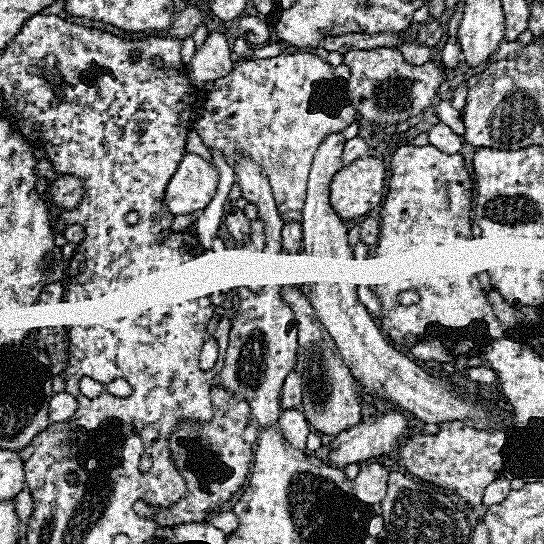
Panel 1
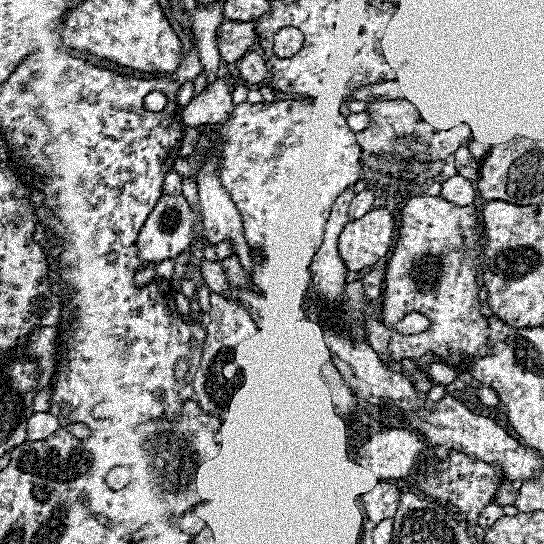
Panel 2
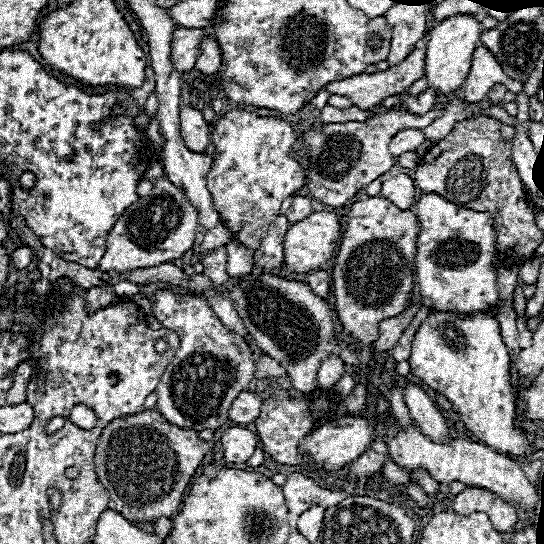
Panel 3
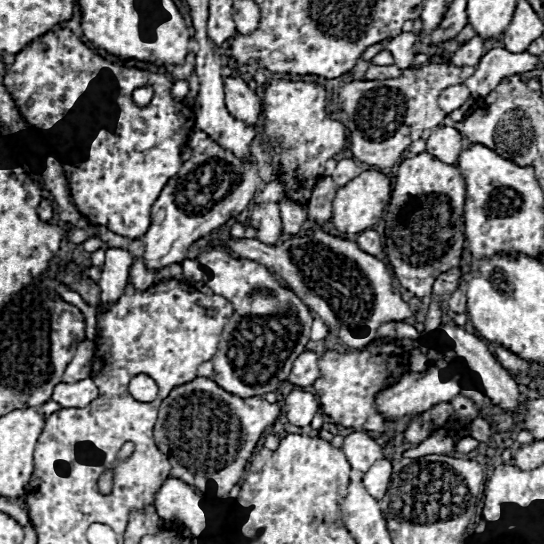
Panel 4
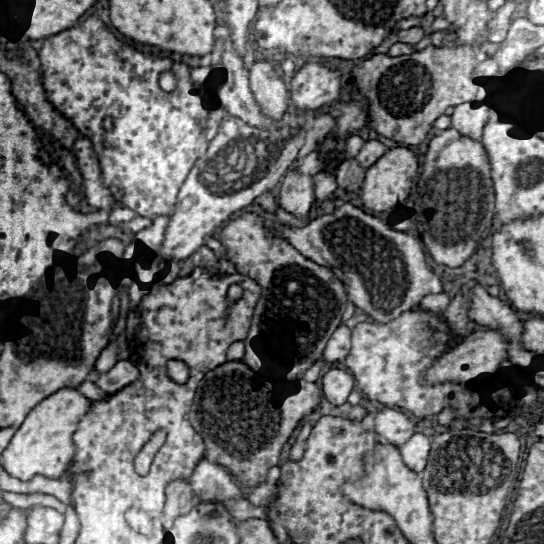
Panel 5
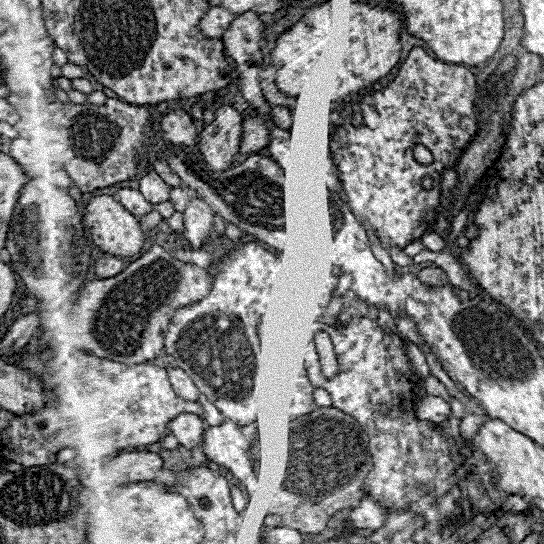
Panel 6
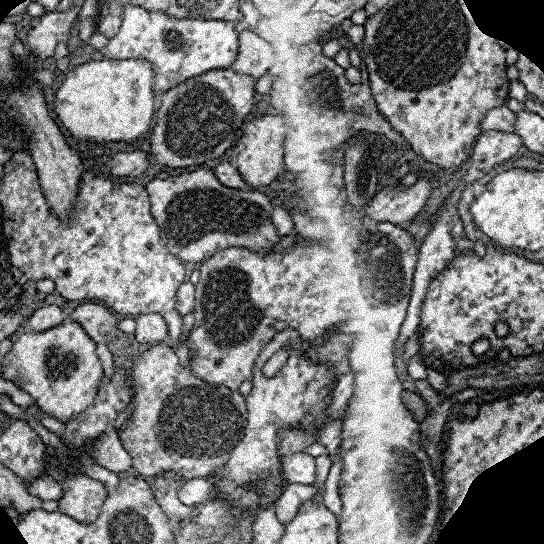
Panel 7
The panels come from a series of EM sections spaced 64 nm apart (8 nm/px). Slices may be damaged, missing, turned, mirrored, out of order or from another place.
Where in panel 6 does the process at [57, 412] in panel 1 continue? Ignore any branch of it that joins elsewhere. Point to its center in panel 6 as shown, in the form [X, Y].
[432, 410]

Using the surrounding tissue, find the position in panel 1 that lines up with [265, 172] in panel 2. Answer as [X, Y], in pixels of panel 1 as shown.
[283, 127]

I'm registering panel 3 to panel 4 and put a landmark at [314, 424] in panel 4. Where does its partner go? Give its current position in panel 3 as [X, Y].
[254, 461]

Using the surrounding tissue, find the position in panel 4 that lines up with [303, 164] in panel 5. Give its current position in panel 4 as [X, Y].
[275, 184]

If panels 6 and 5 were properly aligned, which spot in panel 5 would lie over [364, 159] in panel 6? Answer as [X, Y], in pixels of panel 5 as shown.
[167, 121]

